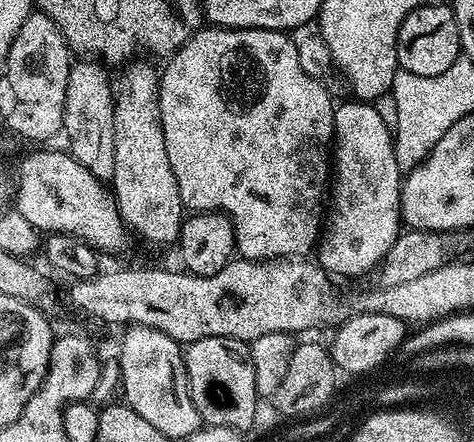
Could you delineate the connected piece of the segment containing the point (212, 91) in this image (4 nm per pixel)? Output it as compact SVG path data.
M203 27L185 41L165 62L158 82L160 119L164 131L164 147L168 147L168 163L172 163L172 175L176 175L176 187L180 187L180 199L187 210L200 213L225 213L234 224L236 249L248 261L276 261L288 257L306 255L319 244L320 230L324 222L324 198L328 193L328 162L332 157L334 140L335 99L302 66L302 57L294 46L289 32L280 29L220 29Z

